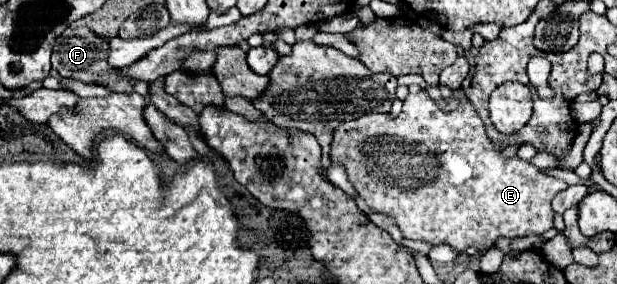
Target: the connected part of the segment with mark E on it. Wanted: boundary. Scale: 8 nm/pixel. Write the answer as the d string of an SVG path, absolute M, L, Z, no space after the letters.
M453 90L447 106L451 110L443 112L429 94L409 94L403 102L403 112L397 118L389 118L389 114L369 114L343 122L333 134L329 156L333 162L345 166L349 182L371 208L397 220L405 238L421 240L431 246L449 244L453 250L463 252L469 246L489 250L499 238L517 238L525 234L539 236L551 230L555 214L551 200L569 184L543 174L517 156L511 160L501 158L501 146L495 146L487 138L485 126L463 90Z

